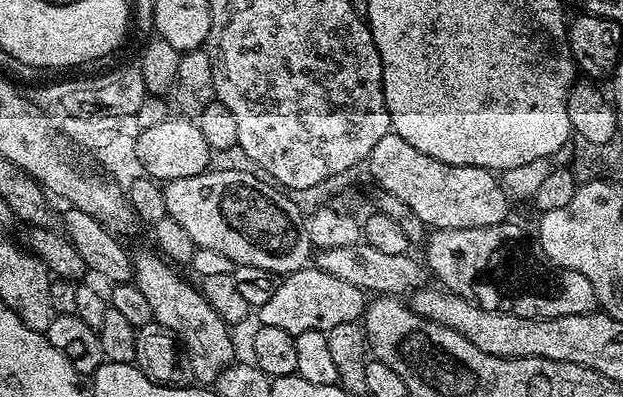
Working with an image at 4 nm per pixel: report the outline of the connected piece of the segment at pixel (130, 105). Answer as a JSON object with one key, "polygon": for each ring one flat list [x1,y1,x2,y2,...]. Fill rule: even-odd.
{"polygon":[[139,66,116,67,101,75,88,75,85,79,64,79,49,87,23,88,22,94,38,109,53,117,126,117,138,113,142,101,149,95]]}

